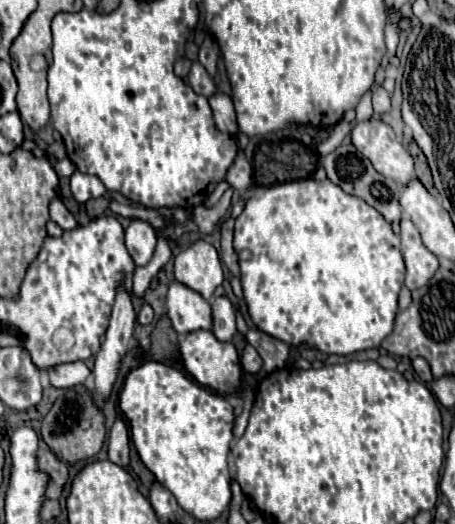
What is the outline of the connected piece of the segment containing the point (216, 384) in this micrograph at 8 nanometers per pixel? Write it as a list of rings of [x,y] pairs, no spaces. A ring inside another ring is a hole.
[[[195,330],[185,334],[179,342],[179,350],[181,350],[185,370],[191,374],[191,378],[197,384],[221,396],[229,396],[241,386],[241,364],[239,364],[239,354],[235,346],[231,342],[217,340],[211,330]]]

